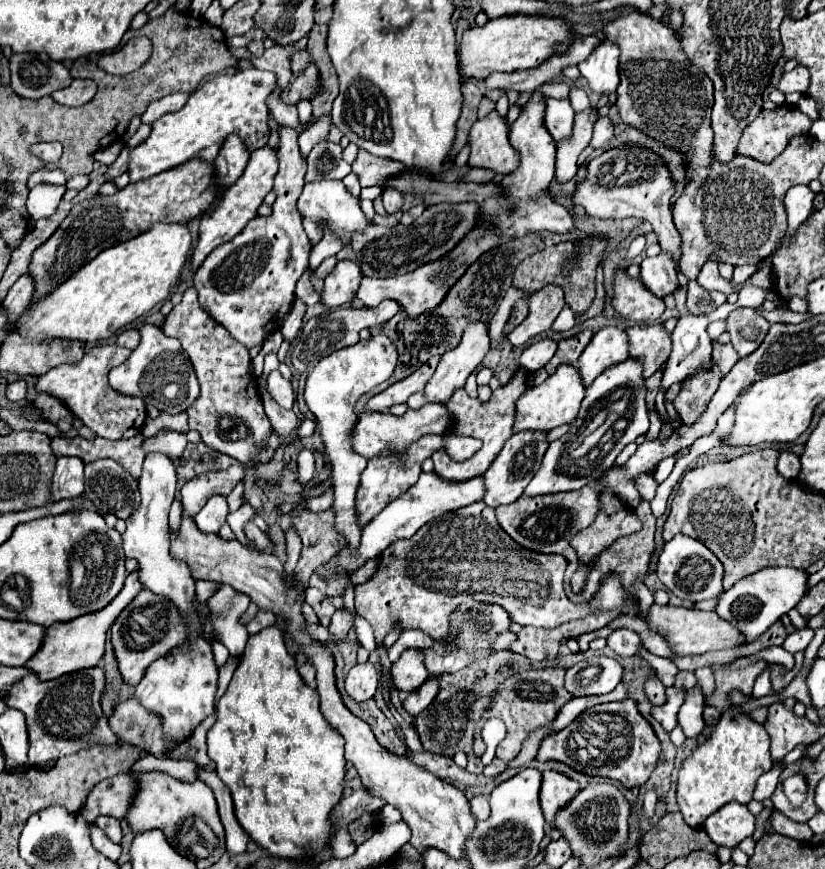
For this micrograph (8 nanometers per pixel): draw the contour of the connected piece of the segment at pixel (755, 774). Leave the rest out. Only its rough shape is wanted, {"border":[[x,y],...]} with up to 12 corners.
{"border":[[730,705],[682,763],[690,827],[748,803],[772,769],[770,735]]}

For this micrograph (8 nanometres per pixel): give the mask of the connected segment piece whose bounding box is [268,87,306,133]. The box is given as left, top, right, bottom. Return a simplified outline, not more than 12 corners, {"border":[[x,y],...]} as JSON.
{"border":[[280,89],[268,99],[268,109],[280,125],[302,133],[306,127],[298,119],[294,105],[280,101]]}

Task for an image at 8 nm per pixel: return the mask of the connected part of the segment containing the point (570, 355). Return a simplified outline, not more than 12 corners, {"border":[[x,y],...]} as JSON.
{"border":[[592,329],[558,343],[544,369],[554,373],[560,363],[576,363],[590,343]]}

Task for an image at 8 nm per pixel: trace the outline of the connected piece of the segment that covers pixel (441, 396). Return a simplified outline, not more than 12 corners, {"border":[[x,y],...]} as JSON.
{"border":[[474,321],[444,353],[424,387],[444,403],[490,351],[488,327]]}

